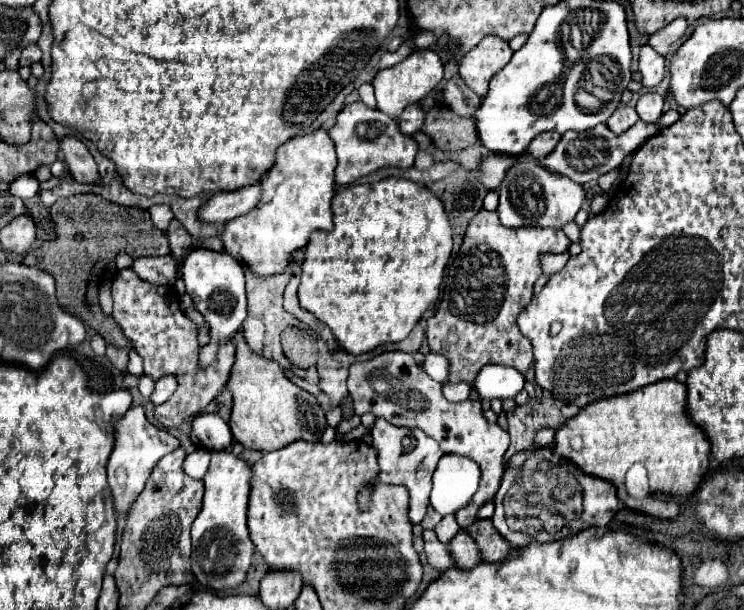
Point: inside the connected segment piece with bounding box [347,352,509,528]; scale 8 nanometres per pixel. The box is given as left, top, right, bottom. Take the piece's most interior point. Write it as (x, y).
(391, 385)

